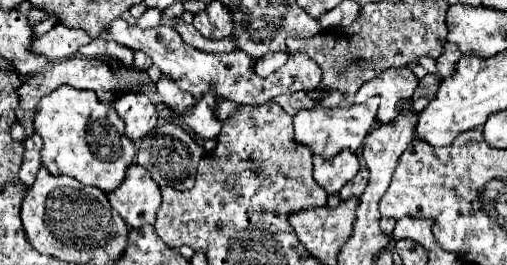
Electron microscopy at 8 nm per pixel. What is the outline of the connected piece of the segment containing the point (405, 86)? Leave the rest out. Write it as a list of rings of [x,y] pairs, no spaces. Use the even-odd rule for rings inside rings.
[[[388,68],[380,76],[362,84],[356,92],[356,102],[364,102],[370,96],[380,94],[382,102],[378,108],[378,122],[386,124],[396,116],[396,104],[400,98],[410,98],[418,86],[418,78],[410,68]]]

